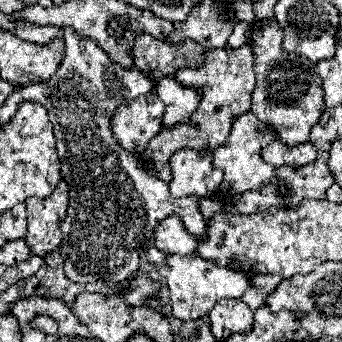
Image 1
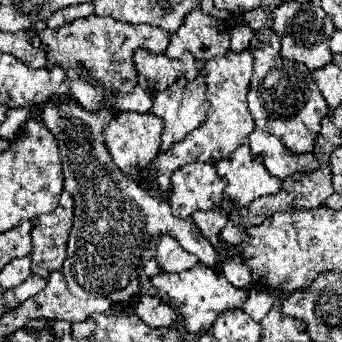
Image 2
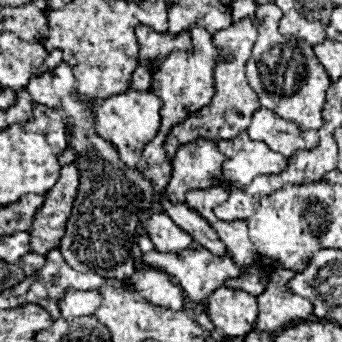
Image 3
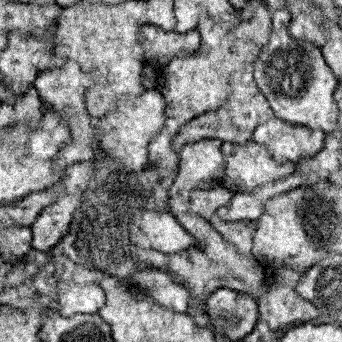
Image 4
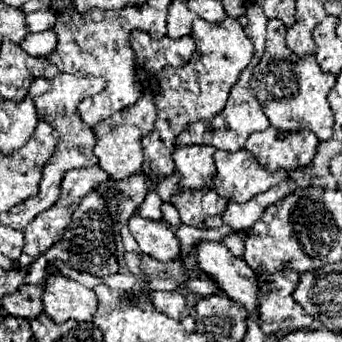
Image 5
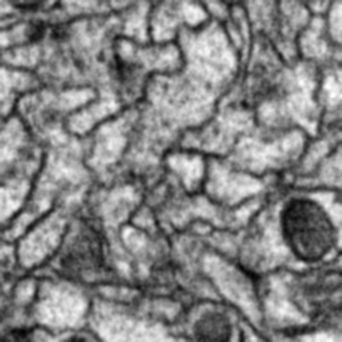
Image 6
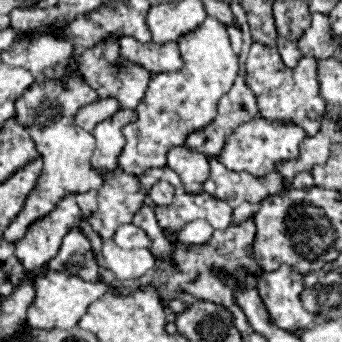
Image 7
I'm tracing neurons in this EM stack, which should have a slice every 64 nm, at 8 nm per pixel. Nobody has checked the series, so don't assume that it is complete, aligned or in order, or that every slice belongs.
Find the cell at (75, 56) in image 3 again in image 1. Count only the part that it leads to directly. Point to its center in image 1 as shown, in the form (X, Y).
(114, 25)

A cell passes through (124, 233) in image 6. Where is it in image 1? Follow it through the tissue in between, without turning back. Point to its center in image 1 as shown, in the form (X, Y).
(170, 237)

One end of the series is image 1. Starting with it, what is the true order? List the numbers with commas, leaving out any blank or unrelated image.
1, 2, 3, 4, 5, 6, 7

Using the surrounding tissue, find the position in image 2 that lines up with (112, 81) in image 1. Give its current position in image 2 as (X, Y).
(112, 97)

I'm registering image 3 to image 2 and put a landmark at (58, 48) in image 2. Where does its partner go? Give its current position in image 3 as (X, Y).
(60, 23)

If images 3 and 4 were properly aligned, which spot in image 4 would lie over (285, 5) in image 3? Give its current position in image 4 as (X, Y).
(294, 7)

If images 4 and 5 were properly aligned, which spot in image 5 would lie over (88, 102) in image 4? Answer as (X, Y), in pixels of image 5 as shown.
(82, 107)

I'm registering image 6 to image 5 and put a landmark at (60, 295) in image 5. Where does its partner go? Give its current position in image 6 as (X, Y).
(56, 306)

